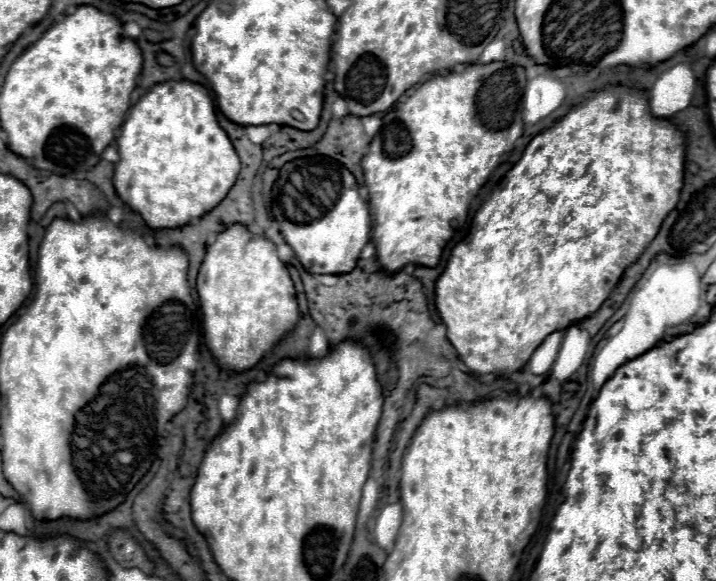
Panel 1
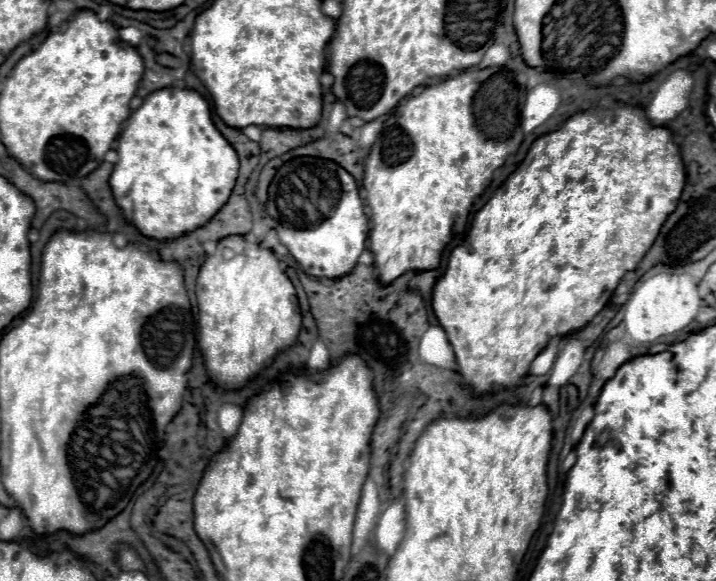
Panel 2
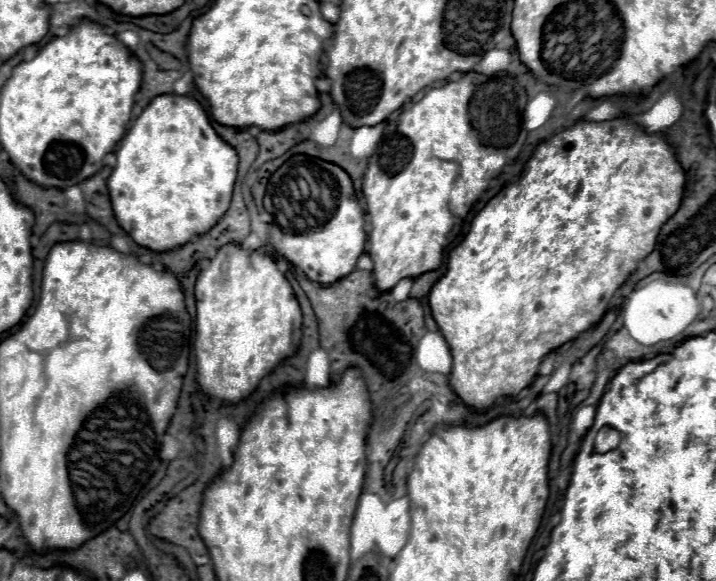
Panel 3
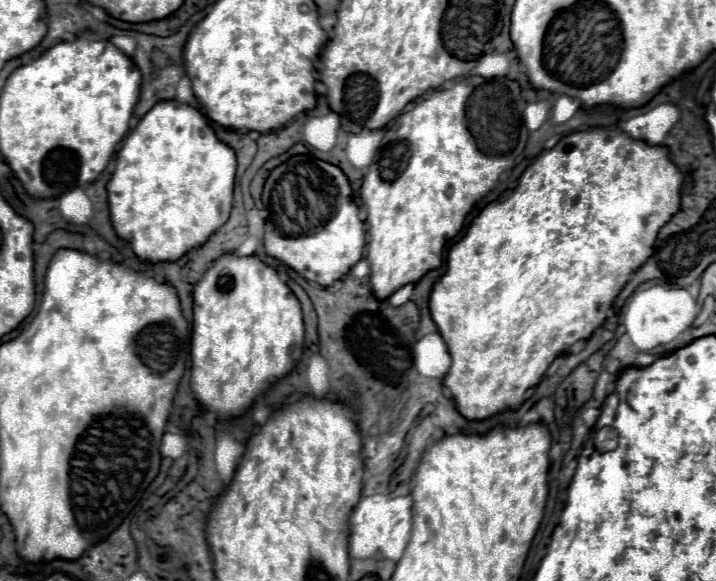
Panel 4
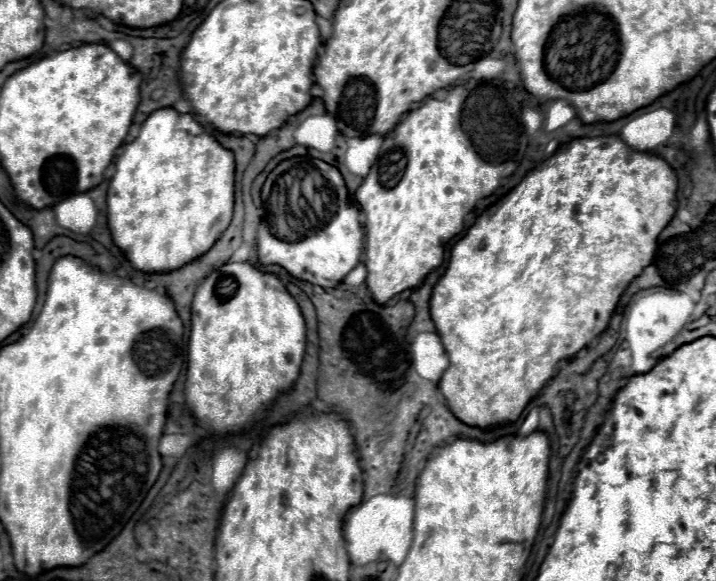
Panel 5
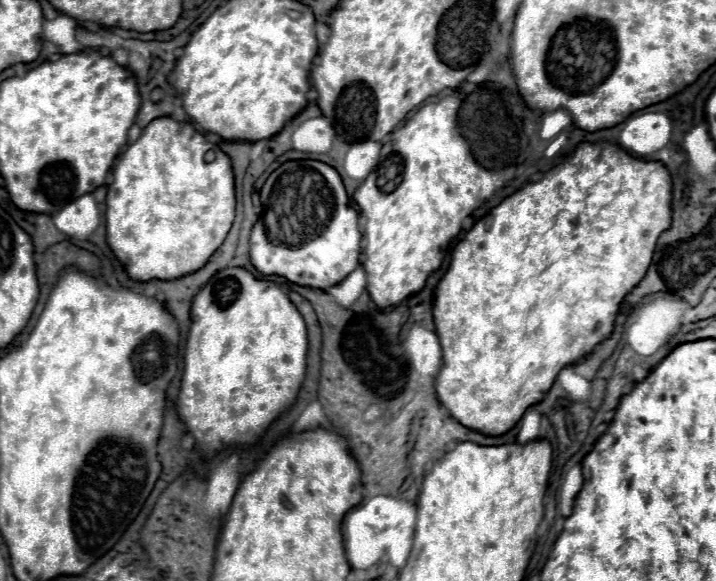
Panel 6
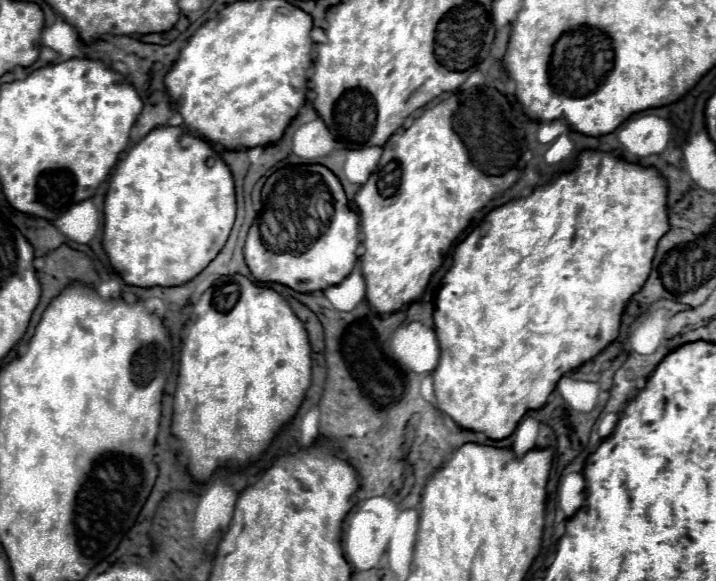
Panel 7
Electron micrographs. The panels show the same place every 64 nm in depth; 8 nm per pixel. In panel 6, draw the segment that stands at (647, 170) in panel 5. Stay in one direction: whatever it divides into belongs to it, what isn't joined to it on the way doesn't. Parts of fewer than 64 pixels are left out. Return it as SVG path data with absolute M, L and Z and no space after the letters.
M600 142L600 144L580 144L568 158L564 158L558 166L554 166L542 180L528 182L516 194L502 200L494 210L490 210L482 220L474 224L474 228L466 234L462 242L458 242L452 250L452 262L444 278L436 286L432 314L436 334L444 352L444 364L434 378L434 388L440 404L450 412L450 416L470 430L478 430L486 436L502 436L516 426L528 406L544 400L546 392L552 388L556 376L562 368L576 364L580 358L592 354L592 350L606 340L614 330L614 320L620 310L620 302L632 288L644 278L648 264L652 264L652 254L656 242L664 230L670 228L672 222L672 178L668 170L660 162L644 162L640 158L632 158L620 146Z

